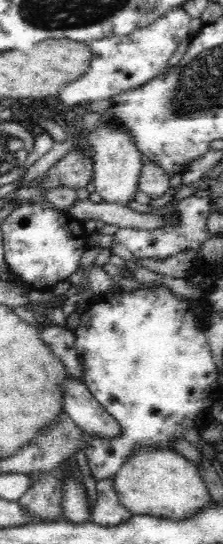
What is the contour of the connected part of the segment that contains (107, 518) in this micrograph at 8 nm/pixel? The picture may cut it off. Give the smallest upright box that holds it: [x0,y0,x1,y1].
[92,479,132,526]

